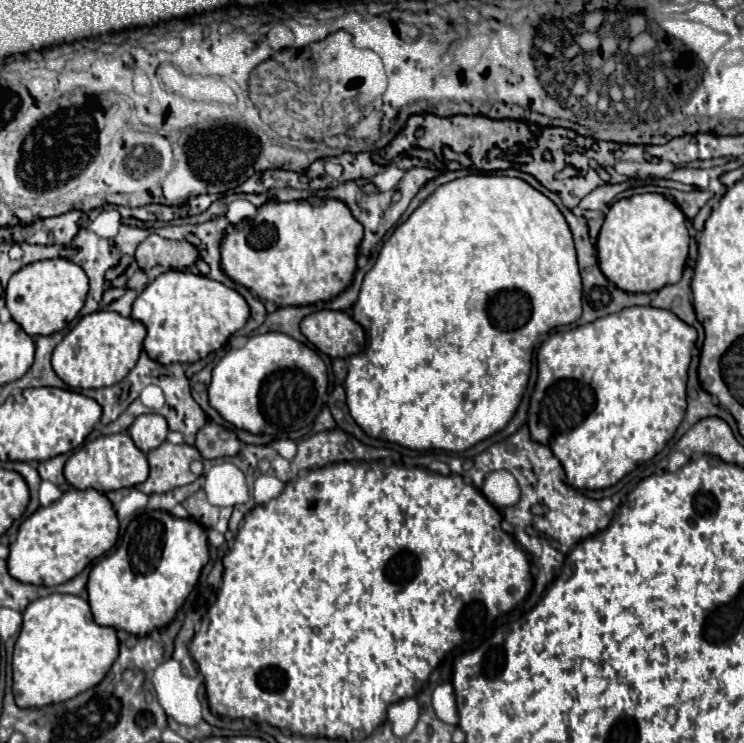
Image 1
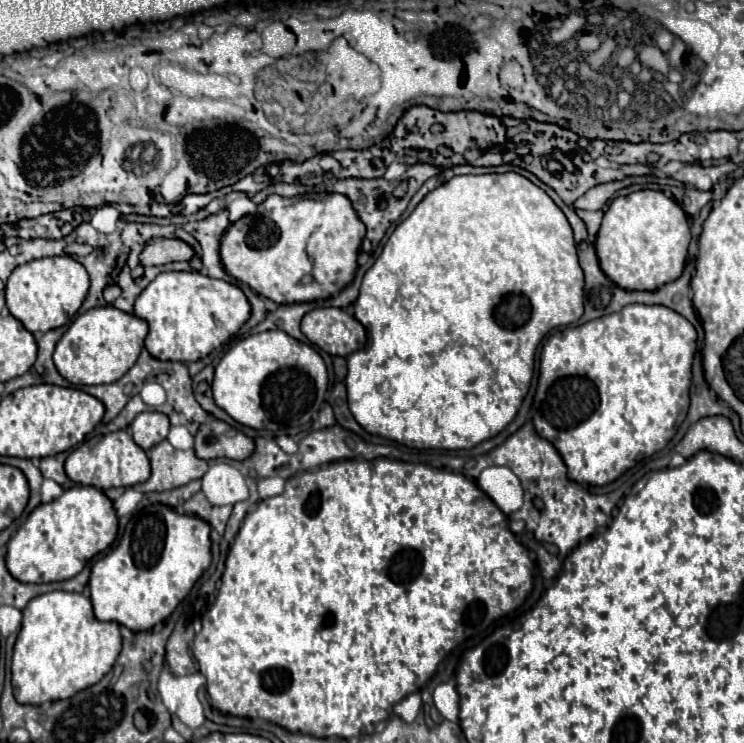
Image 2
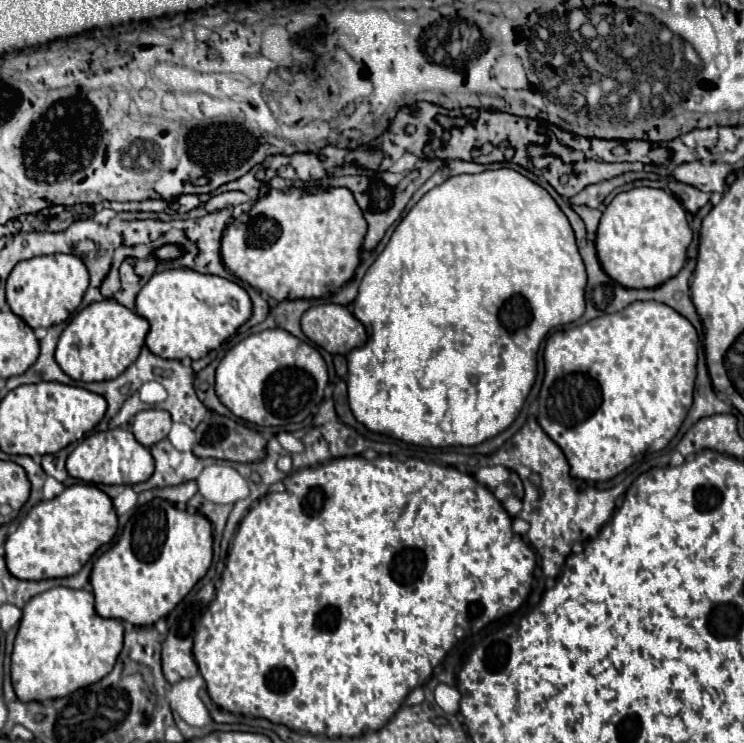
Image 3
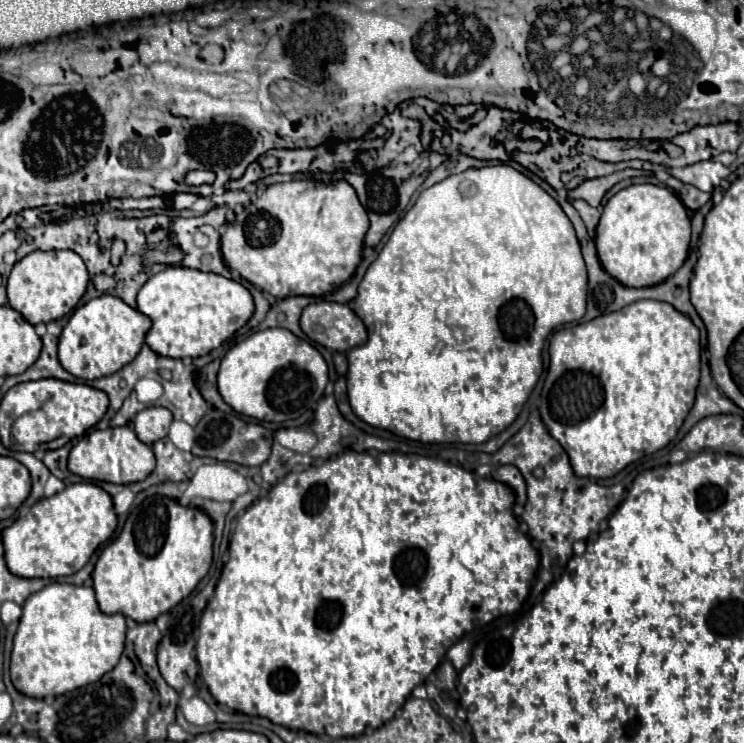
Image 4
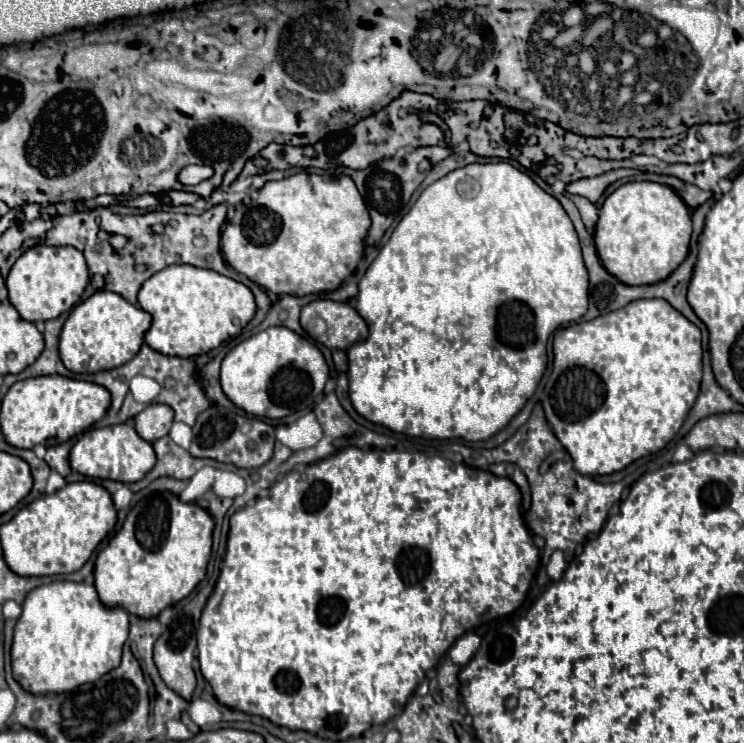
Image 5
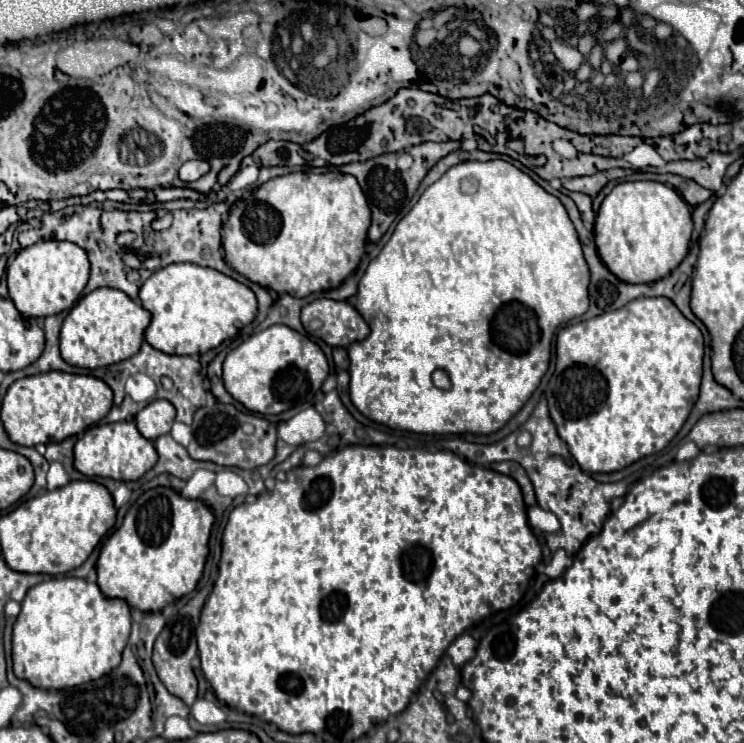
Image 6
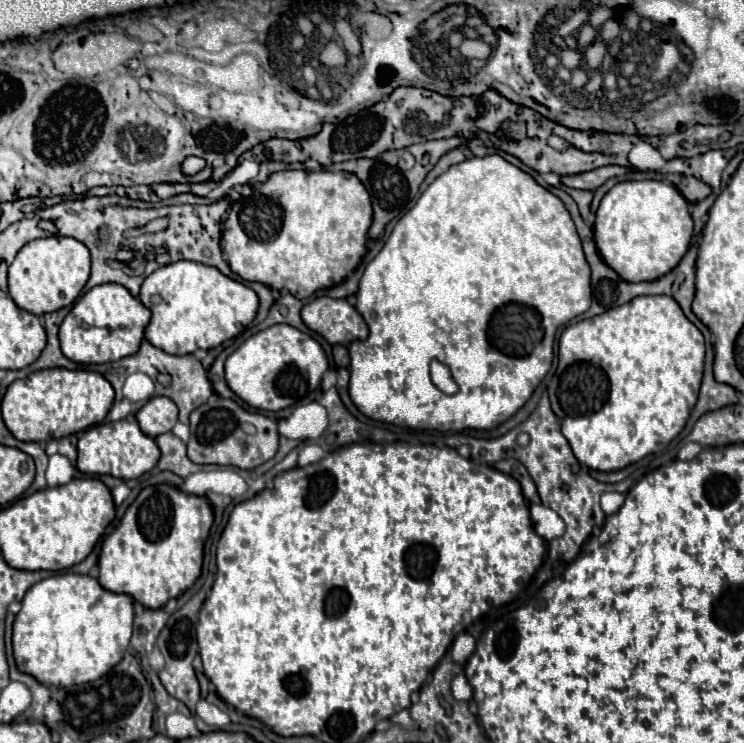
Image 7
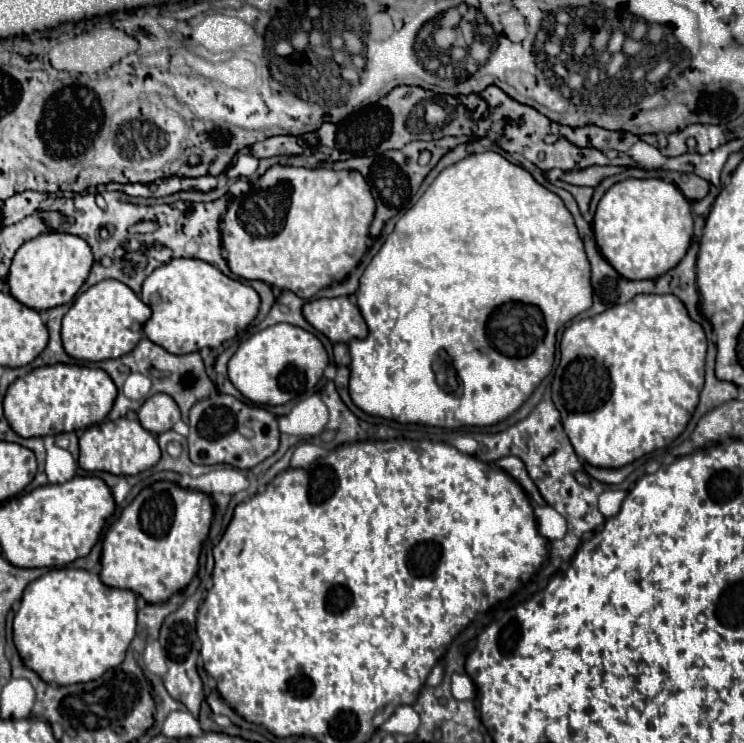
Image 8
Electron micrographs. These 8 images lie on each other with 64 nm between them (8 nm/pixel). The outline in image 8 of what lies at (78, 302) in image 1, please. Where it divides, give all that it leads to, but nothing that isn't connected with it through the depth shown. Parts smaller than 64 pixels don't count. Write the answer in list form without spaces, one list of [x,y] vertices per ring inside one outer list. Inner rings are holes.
[[[48,232],[24,242],[18,248],[10,264],[8,288],[10,288],[10,294],[20,304],[38,312],[50,310],[62,304],[70,304],[74,300],[78,290],[86,282],[90,268],[92,268],[92,252],[86,240],[72,234]]]

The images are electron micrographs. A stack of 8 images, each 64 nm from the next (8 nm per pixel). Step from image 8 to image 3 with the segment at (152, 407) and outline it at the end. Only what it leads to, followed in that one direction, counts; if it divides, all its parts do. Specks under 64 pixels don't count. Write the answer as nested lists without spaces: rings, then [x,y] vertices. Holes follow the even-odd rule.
[[[144,410],[144,412],[138,412],[134,416],[134,422],[132,422],[132,434],[134,438],[150,448],[152,444],[164,440],[170,432],[170,426],[172,426],[172,420],[168,416],[168,412],[164,410]]]

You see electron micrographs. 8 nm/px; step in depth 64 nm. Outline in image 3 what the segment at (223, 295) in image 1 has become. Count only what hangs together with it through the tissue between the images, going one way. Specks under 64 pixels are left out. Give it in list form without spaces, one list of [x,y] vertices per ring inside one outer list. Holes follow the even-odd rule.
[[[178,268],[156,272],[136,298],[136,314],[150,322],[146,346],[168,360],[198,360],[230,339],[252,314],[250,296],[242,286],[220,276]]]

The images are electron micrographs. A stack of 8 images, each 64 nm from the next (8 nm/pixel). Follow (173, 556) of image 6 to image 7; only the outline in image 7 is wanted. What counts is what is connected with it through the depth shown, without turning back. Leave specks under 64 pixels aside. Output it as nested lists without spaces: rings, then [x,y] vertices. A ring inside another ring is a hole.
[[[170,484],[144,488],[138,494],[138,498],[132,502],[132,506],[126,510],[118,528],[112,534],[108,534],[102,542],[102,550],[98,558],[100,586],[114,594],[128,594],[134,602],[142,604],[144,608],[152,608],[152,610],[164,608],[168,600],[178,598],[186,590],[190,590],[196,578],[200,576],[202,558],[204,558],[204,542],[208,538],[212,520],[214,520],[212,508],[208,500],[202,496],[188,496]]]

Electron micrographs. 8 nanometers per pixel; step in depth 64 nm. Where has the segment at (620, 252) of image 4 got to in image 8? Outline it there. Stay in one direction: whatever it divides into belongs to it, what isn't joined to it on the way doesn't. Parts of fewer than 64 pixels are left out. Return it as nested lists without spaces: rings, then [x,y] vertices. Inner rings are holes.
[[[658,178],[616,182],[602,196],[592,226],[602,256],[628,280],[648,280],[666,274],[684,258],[692,240],[690,202],[674,184]]]

